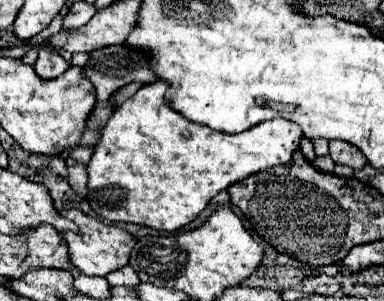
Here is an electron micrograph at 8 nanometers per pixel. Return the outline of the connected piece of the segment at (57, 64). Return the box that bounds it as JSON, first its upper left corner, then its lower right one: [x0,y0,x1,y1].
[35,49,69,79]

